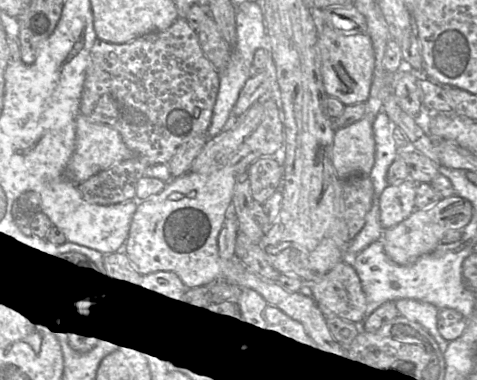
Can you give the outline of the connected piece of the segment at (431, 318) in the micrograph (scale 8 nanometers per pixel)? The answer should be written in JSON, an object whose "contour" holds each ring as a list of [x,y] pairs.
{"contour":[[[410,299],[398,300],[395,304],[400,316],[422,325],[435,339],[442,354],[445,354],[449,342],[438,331],[437,322],[440,310],[430,303]]]}

